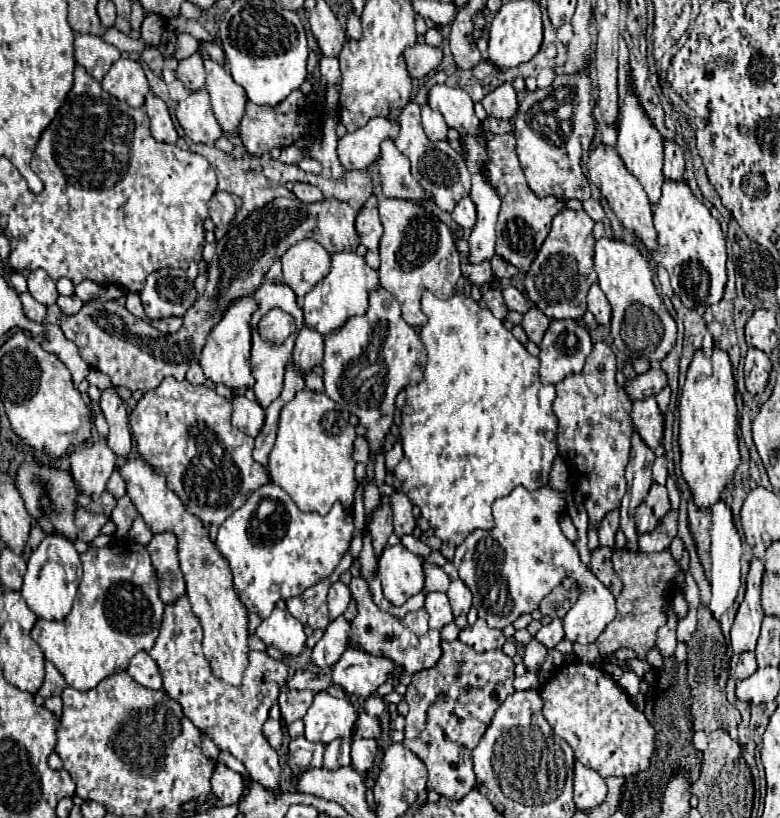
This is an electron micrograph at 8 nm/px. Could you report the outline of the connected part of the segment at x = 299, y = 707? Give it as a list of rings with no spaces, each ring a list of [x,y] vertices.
[[[283,683],[279,689],[281,723],[291,725],[293,721],[301,719],[307,713],[309,703],[313,701],[313,695],[315,695],[313,691],[293,691],[293,689],[289,689],[287,683]]]

